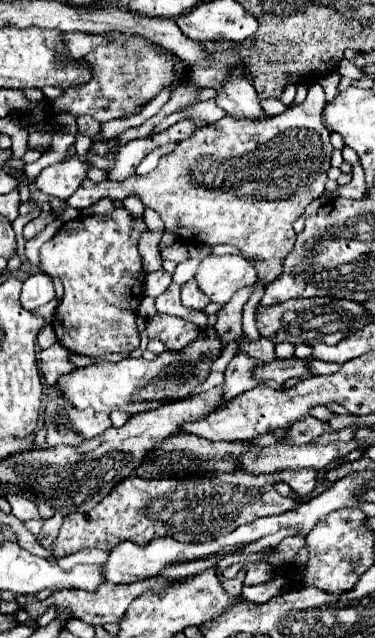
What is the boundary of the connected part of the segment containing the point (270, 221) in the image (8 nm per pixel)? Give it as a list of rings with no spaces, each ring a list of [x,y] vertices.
[[[319,83],[309,85],[307,99],[287,109],[285,113],[271,117],[267,121],[245,121],[235,119],[231,115],[223,117],[221,121],[197,129],[191,137],[181,141],[177,149],[169,155],[163,155],[159,159],[159,165],[139,177],[133,175],[129,181],[101,181],[93,183],[91,179],[85,179],[79,189],[69,197],[67,203],[75,209],[87,209],[99,203],[101,199],[125,199],[127,195],[135,193],[145,203],[145,207],[155,209],[163,223],[165,231],[175,233],[179,239],[195,241],[201,245],[235,245],[243,249],[249,257],[255,257],[259,261],[251,261],[257,267],[259,281],[271,283],[281,273],[283,259],[289,255],[295,243],[295,231],[293,221],[301,217],[305,207],[323,195],[325,181],[327,181],[327,169],[331,165],[331,143],[329,143],[329,131],[321,125],[321,109],[325,103],[325,91]]]

